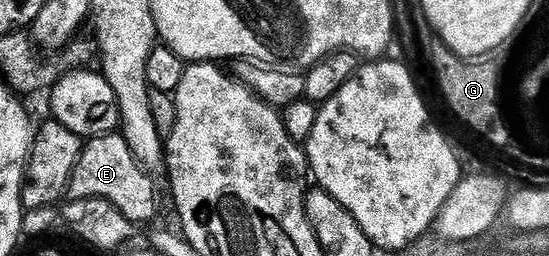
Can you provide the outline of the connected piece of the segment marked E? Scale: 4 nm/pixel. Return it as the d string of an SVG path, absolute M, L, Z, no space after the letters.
M121 134L95 136L85 141L82 157L72 174L69 195L75 200L109 200L114 208L142 226L145 220L152 219L158 212L158 188L146 172L149 171L138 163Z

